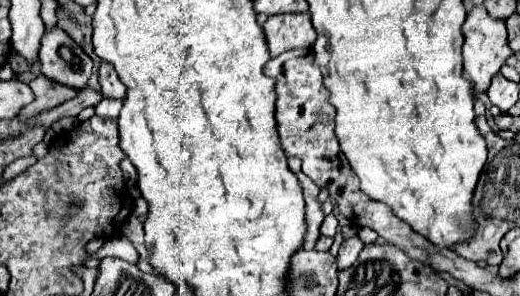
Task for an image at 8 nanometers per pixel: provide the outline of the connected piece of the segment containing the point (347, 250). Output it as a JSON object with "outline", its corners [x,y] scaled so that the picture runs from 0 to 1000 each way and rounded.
{"outline":[[[679,801],[679,807],[663,807],[656,821],[656,841],[652,841],[652,861],[648,861],[648,895],[652,895],[652,916],[663,916],[667,902],[675,902],[690,861],[690,848],[698,841],[698,821],[690,801]]]}

